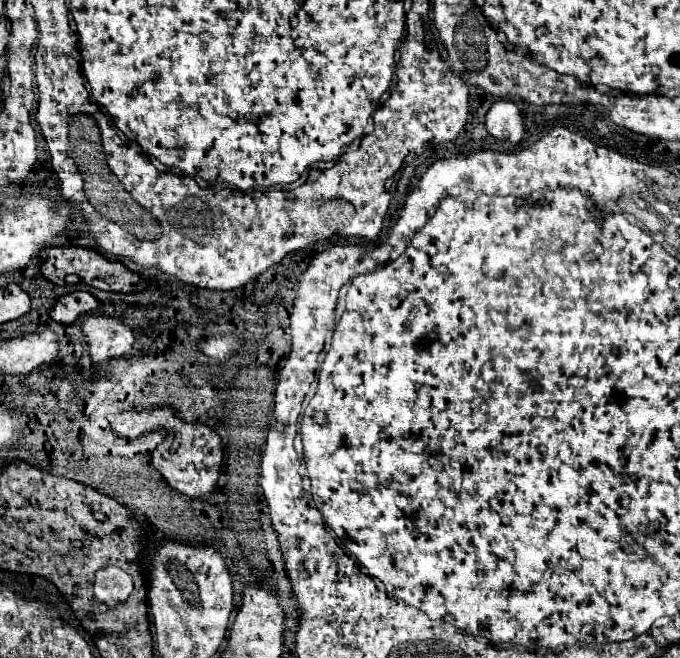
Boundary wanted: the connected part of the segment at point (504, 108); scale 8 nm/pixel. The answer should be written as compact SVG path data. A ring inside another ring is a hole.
M498 101L486 113L486 131L498 139L508 139L518 143L524 133L524 123L520 117L520 109L512 101Z

